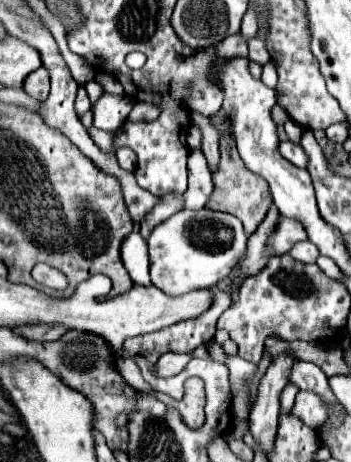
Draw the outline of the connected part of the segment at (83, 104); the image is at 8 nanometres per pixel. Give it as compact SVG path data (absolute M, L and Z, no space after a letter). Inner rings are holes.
M80 86L76 96L76 112L78 116L82 116L84 112L88 112L91 109L91 102L88 100L88 94L86 94L86 88Z

